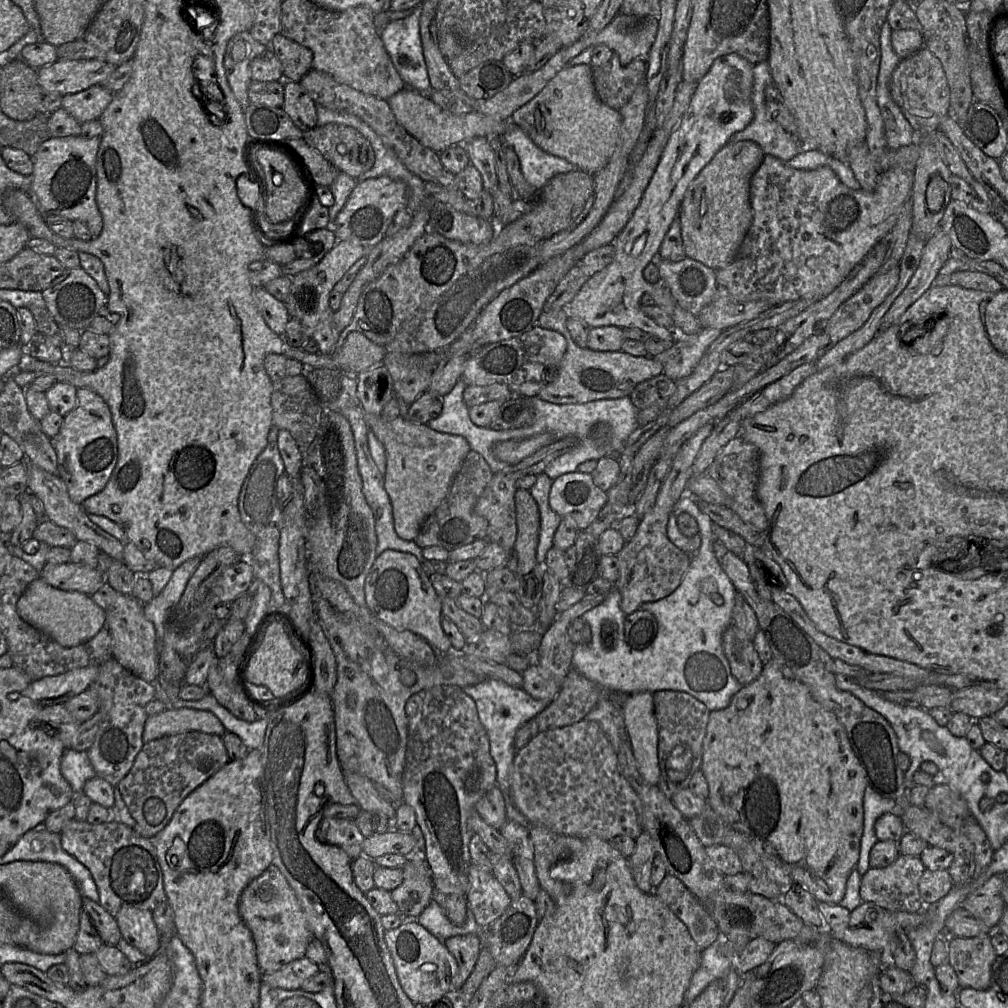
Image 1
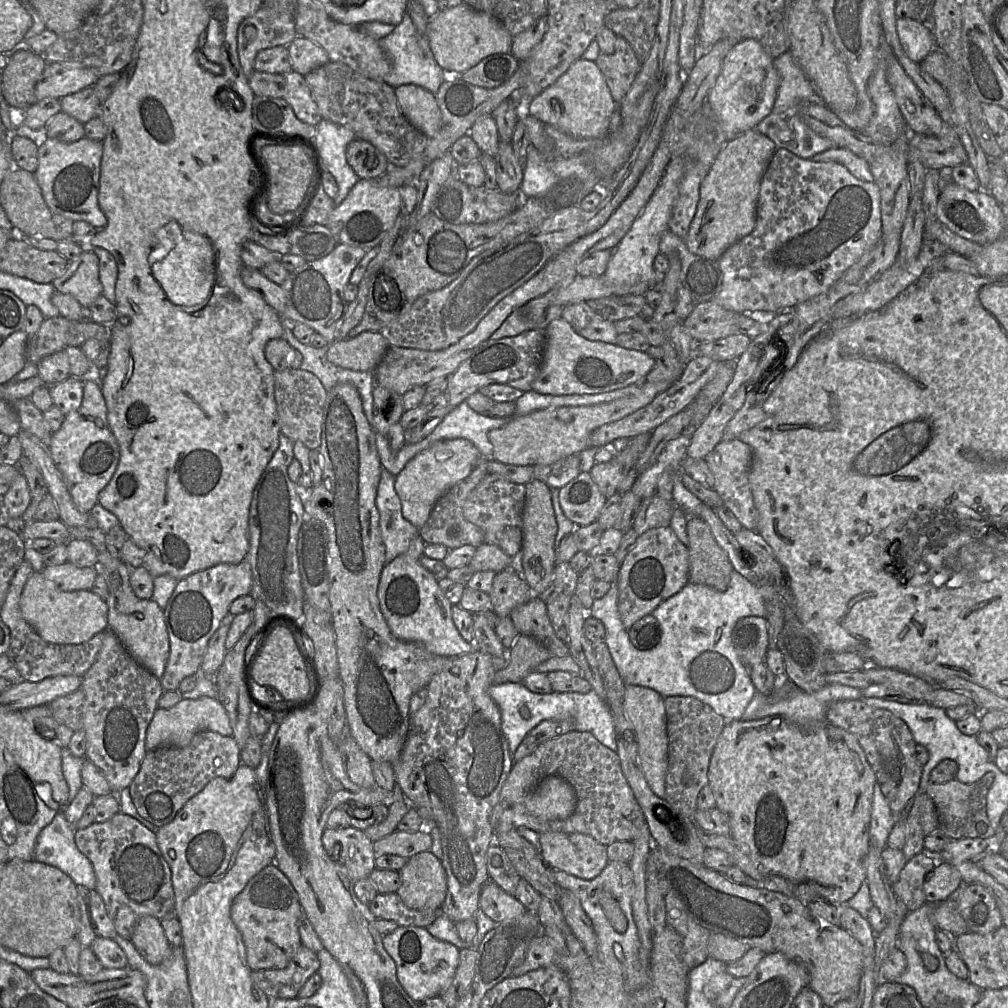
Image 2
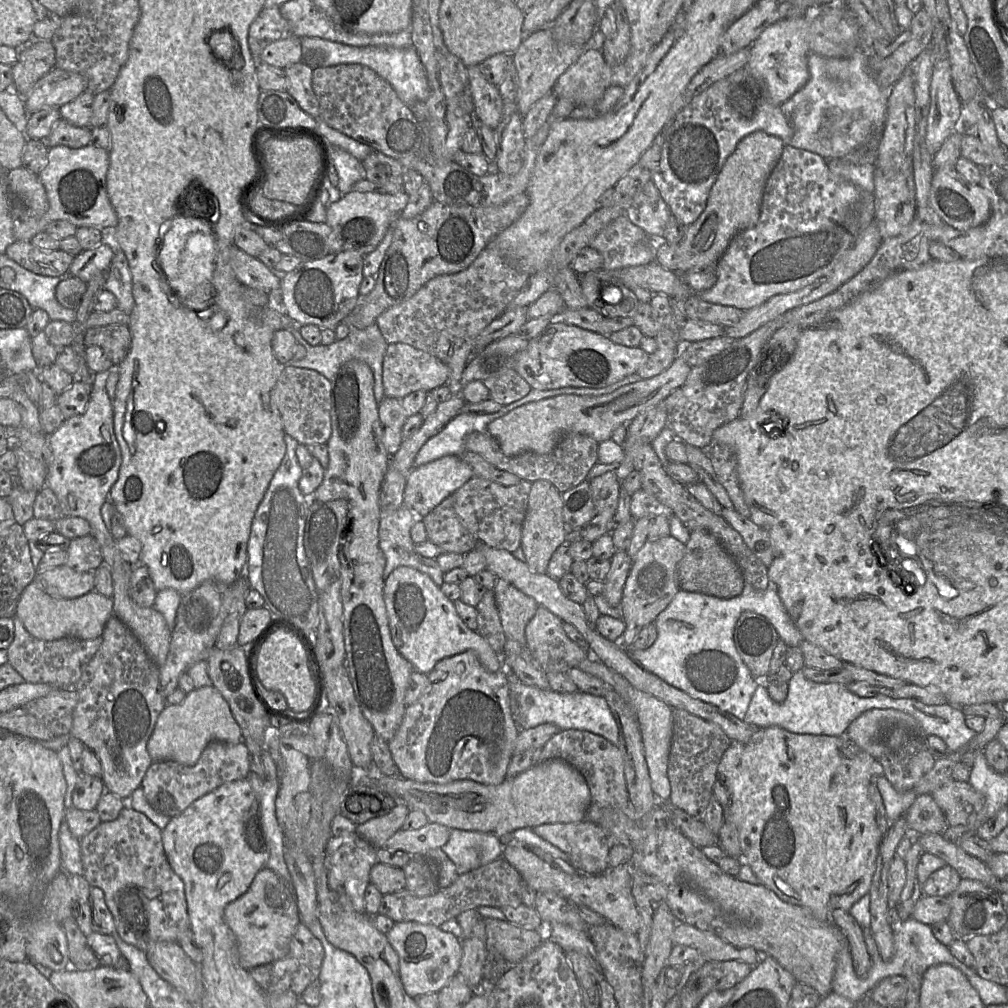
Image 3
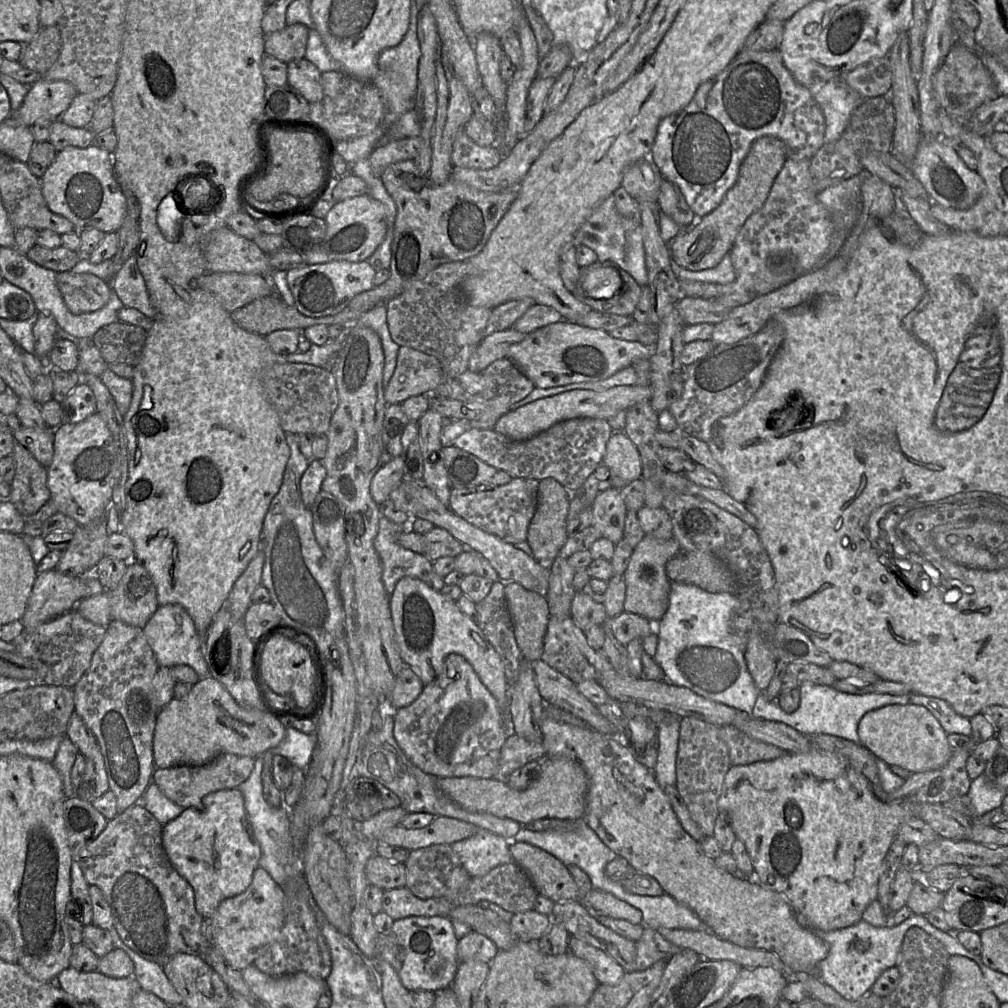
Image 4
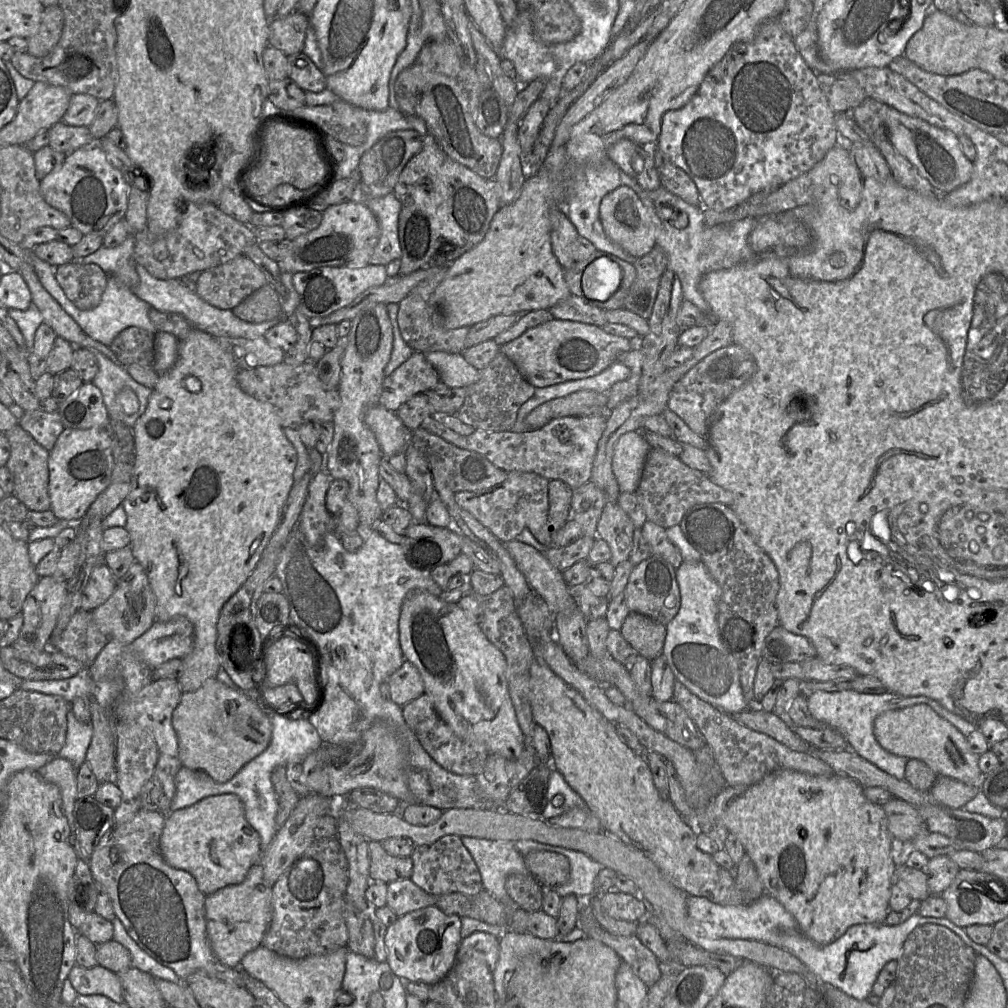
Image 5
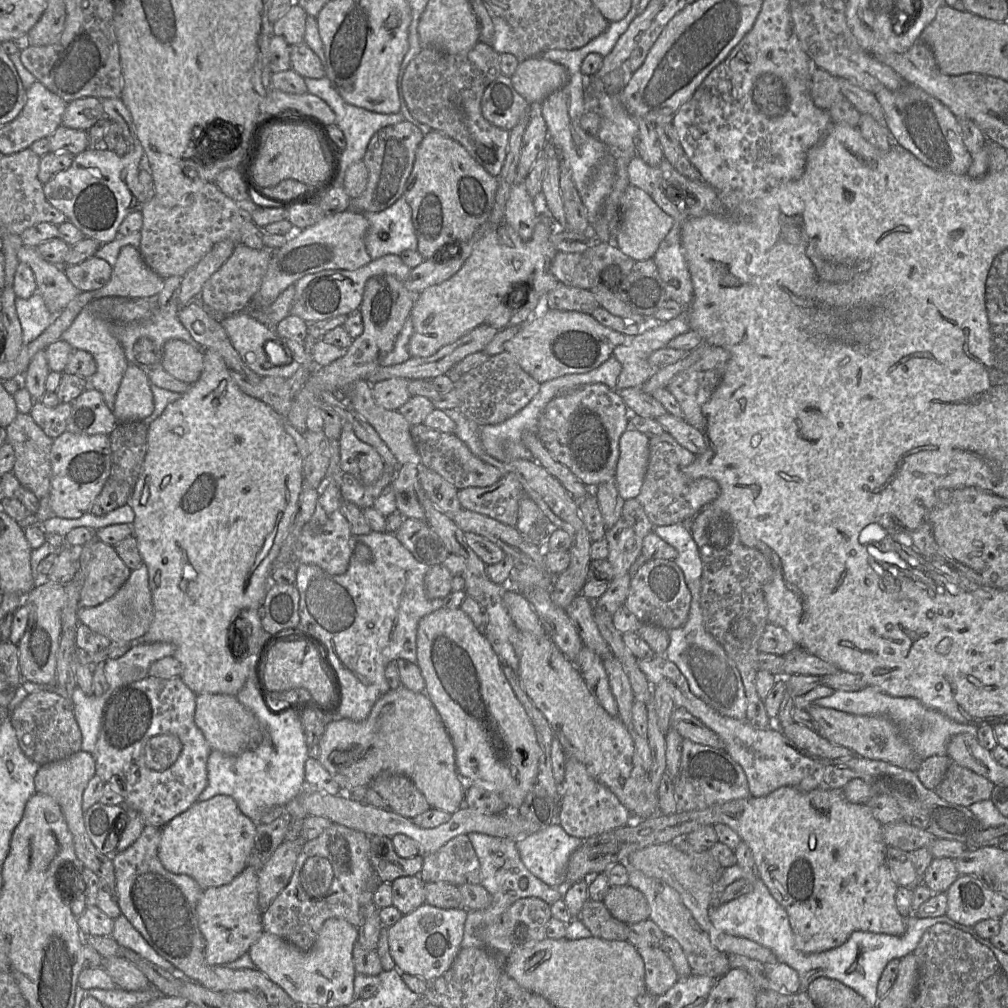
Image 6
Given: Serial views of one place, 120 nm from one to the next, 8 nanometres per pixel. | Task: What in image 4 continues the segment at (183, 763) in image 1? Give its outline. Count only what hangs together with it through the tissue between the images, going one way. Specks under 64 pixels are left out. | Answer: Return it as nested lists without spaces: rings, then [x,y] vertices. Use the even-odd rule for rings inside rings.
[[[224,753],[203,766],[156,768],[152,774],[152,782],[169,800],[187,809],[199,805],[201,799],[211,792],[237,788],[248,779],[254,764],[254,757]]]

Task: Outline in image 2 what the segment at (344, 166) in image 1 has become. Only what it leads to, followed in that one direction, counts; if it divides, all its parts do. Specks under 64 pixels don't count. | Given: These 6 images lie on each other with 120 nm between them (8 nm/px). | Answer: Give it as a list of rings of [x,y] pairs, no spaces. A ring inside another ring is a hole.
[[[357,138],[348,144],[346,158],[360,179],[379,178],[390,168],[382,152],[368,141]]]

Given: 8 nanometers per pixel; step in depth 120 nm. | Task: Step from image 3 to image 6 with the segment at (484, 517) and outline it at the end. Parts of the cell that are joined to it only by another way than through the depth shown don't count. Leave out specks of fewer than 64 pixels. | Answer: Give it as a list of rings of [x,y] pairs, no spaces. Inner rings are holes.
[[[507,472],[488,487],[468,487],[458,491],[463,509],[473,511],[509,526],[518,522],[519,503],[525,494],[517,475]]]

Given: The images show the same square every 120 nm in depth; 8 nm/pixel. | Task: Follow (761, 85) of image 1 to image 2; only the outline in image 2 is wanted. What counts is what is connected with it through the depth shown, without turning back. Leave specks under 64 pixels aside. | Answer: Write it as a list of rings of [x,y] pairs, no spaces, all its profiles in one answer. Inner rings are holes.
[[[791,53],[781,54],[780,57],[774,59],[773,64],[780,76],[777,97],[771,113],[758,123],[755,129],[768,136],[775,143],[777,149],[787,149],[805,159],[810,159],[828,149],[837,148],[831,140],[815,133],[800,116],[799,112],[802,106],[823,102],[816,88]]]

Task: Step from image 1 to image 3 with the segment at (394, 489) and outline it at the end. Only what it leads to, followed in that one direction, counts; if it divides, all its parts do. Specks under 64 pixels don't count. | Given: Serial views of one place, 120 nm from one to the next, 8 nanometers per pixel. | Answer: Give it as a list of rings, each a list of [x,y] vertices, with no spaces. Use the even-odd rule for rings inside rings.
[[[447,455],[427,464],[413,467],[406,475],[403,506],[418,518],[423,518],[473,476],[471,467],[456,455]]]

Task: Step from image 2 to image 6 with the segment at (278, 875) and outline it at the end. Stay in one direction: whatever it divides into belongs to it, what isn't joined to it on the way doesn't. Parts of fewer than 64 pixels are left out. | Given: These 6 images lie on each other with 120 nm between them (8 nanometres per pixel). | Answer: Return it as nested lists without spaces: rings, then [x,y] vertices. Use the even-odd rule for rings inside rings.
[[[246,867],[231,883],[205,889],[196,907],[199,929],[205,939],[205,959],[210,966],[225,965],[246,954],[263,930],[258,904],[258,872]]]

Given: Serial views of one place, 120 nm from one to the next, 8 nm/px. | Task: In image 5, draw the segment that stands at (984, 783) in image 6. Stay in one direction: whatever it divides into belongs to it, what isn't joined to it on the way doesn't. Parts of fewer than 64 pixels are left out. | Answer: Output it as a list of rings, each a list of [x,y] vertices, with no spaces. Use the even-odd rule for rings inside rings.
[[[938,776],[929,793],[939,805],[947,808],[962,808],[979,791],[979,786],[971,786],[947,776]]]

